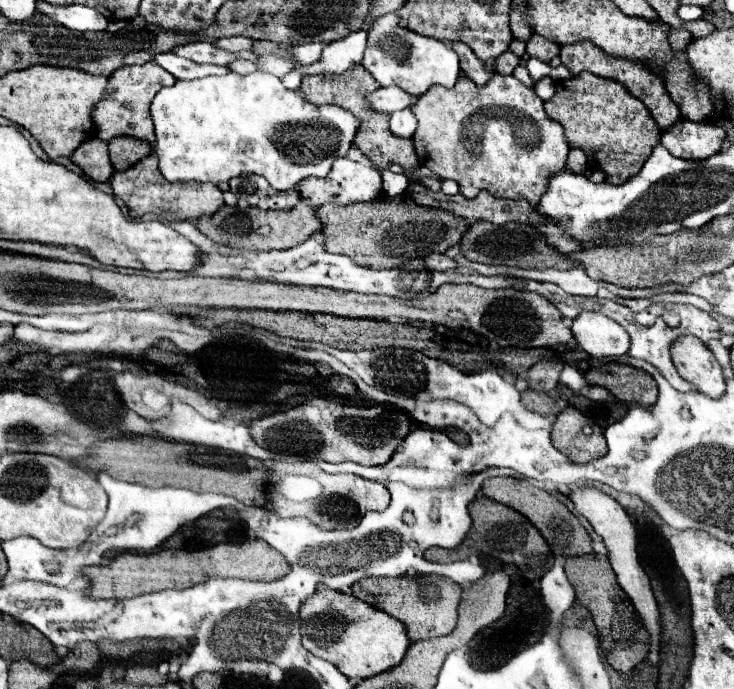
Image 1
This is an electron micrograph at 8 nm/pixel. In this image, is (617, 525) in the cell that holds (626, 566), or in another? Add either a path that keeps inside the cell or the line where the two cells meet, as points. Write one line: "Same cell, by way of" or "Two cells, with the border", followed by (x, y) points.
Same cell, by way of (621, 546)

